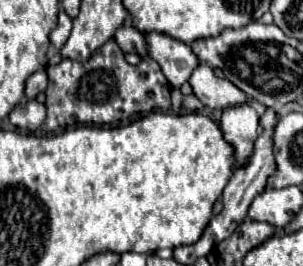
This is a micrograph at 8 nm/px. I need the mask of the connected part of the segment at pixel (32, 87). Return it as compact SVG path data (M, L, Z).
M45 68L37 70L33 76L27 78L27 88L25 88L25 96L31 100L35 98L39 92L45 92L47 88L47 74L45 74Z

